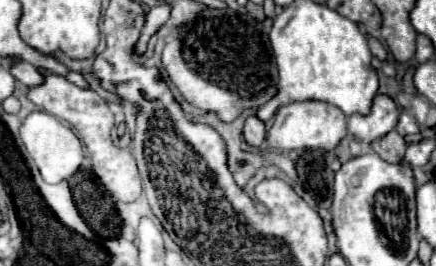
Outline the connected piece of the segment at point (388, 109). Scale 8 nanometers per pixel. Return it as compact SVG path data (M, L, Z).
M377 93L367 115L349 115L347 129L355 139L371 143L389 133L397 125L397 119L399 119L397 103L389 95Z

